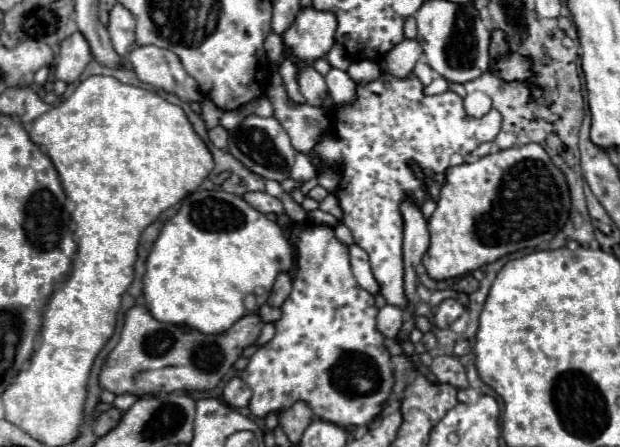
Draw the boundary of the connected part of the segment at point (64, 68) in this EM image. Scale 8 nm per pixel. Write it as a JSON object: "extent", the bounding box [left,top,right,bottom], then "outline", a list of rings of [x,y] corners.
{"extent":[55,31,93,83],"outline":[[[75,31],[71,37],[67,37],[61,43],[55,77],[65,83],[73,83],[85,71],[85,67],[91,59],[93,59],[93,53],[89,49],[89,41],[85,41],[85,37],[81,37],[81,31]]]}

